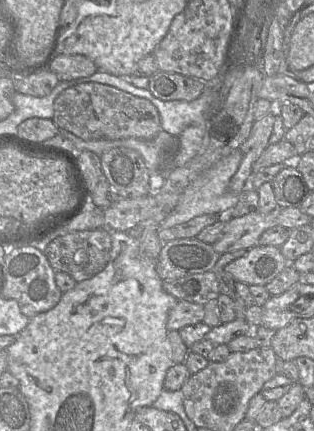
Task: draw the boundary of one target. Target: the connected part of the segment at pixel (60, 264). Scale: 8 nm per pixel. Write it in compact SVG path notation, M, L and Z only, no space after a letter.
M97 228L94 230L69 232L65 235L59 236L58 238L54 239L49 244L47 244L45 248L43 248L43 254L46 256L51 267L55 271L62 271L69 274L76 282L81 282L90 279L99 272L101 272L106 267L110 259L110 251L111 251L110 231L118 231L118 230Z

